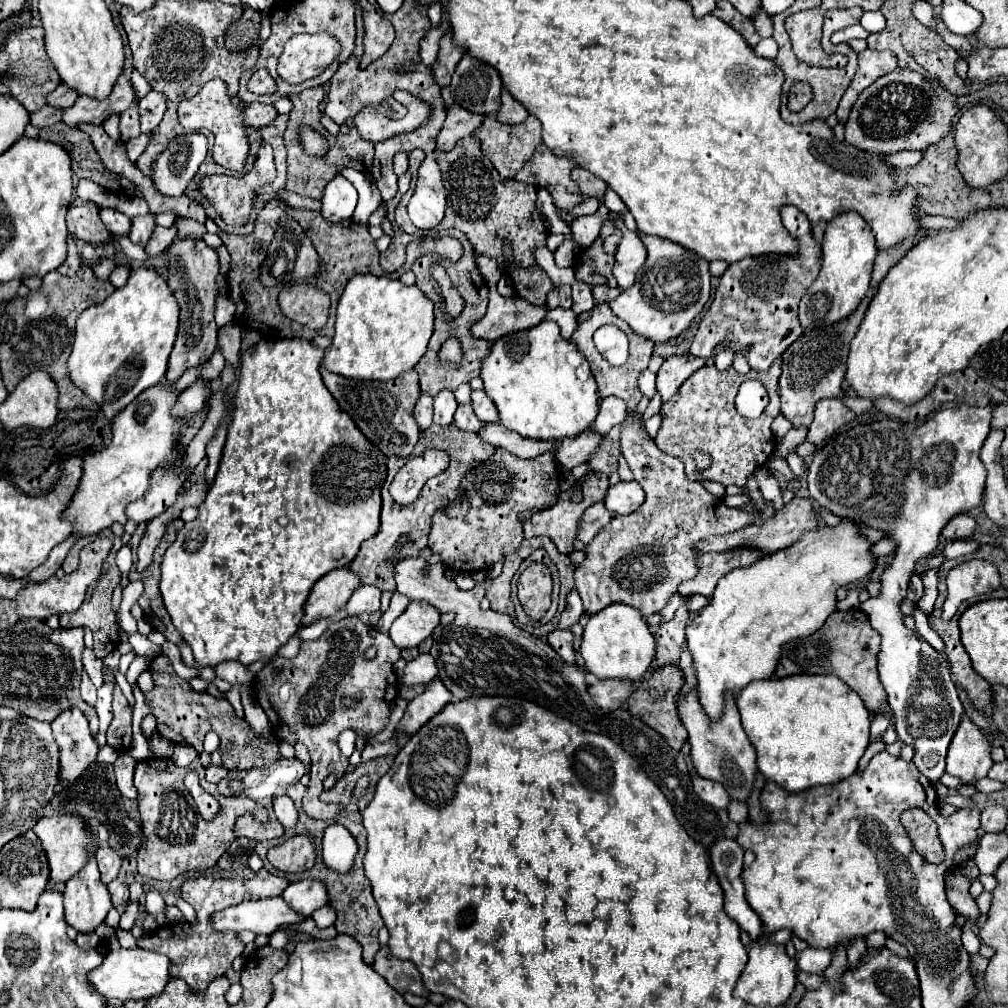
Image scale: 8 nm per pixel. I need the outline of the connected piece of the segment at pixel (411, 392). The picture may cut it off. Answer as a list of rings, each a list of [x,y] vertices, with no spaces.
[[[320,367],[320,373],[324,385],[332,393],[332,397],[338,401],[338,405],[354,419],[358,429],[364,433],[364,437],[374,443],[382,455],[386,457],[410,457],[414,445],[420,439],[418,423],[414,421],[414,405],[420,395],[418,385],[418,373],[408,371],[406,375],[400,375],[394,381],[348,381],[342,375],[334,375],[330,371]]]

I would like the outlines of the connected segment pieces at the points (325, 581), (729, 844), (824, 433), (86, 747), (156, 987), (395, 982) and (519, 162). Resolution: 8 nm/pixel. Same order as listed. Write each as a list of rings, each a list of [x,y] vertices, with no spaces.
[[[350,567],[326,573],[322,579],[318,579],[318,583],[310,591],[302,625],[310,625],[316,619],[334,615],[348,603],[356,587],[360,587],[360,575],[354,573]]]
[[[720,839],[710,849],[710,859],[714,873],[720,879],[720,885],[724,889],[724,909],[726,913],[736,919],[740,929],[744,929],[752,941],[758,941],[766,935],[764,925],[754,913],[754,909],[748,905],[744,895],[744,883],[742,883],[742,855],[744,849],[734,839]]]
[[[822,399],[816,405],[816,415],[814,421],[808,429],[806,441],[814,443],[816,447],[822,447],[826,439],[836,435],[836,431],[850,423],[854,419],[854,413],[842,403],[842,399]]]
[[[70,708],[52,721],[52,733],[60,747],[58,789],[68,789],[90,763],[96,761],[98,745],[92,737],[88,721],[78,708]]]
[[[134,947],[134,949],[116,949],[110,951],[104,959],[104,963],[96,969],[90,971],[90,983],[106,997],[106,999],[150,999],[162,993],[162,989],[166,987],[168,979],[170,979],[170,959],[162,953],[156,951],[148,951],[142,947]]]
[[[384,945],[380,947],[376,961],[372,965],[376,969],[376,973],[380,973],[390,987],[394,987],[398,993],[414,993],[414,995],[424,995],[424,991],[428,993],[428,989],[424,987],[424,981],[418,973],[418,969],[414,967],[414,963],[410,961],[400,961],[396,957],[390,955],[390,949]]]
[[[490,115],[488,119],[484,119],[482,127],[478,131],[474,131],[474,137],[480,139],[484,155],[492,161],[492,165],[498,169],[498,173],[500,173],[502,179],[514,179],[516,173],[524,167],[524,163],[530,161],[534,149],[538,145],[542,145],[540,123],[532,115],[526,121],[522,121],[520,125],[504,125],[504,123],[498,123],[494,119],[494,115]]]

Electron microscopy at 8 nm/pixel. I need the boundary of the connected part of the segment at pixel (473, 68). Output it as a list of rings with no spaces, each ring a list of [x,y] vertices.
[[[464,55],[452,75],[450,91],[454,101],[464,109],[490,115],[498,111],[502,79],[492,65],[472,55]]]

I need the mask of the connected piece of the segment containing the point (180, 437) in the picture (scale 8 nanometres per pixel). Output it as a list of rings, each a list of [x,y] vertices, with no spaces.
[[[164,379],[154,387],[148,387],[130,403],[130,407],[122,409],[118,419],[112,421],[112,443],[96,453],[84,457],[84,475],[80,487],[66,509],[64,517],[74,521],[74,531],[86,535],[98,533],[100,529],[110,527],[120,521],[126,523],[124,509],[128,503],[142,499],[150,489],[152,471],[164,467],[170,457],[180,457],[188,443],[198,435],[204,425],[210,407],[204,407],[196,415],[186,415],[178,419],[172,415],[172,407],[176,405],[182,389],[174,389],[174,383]]]

